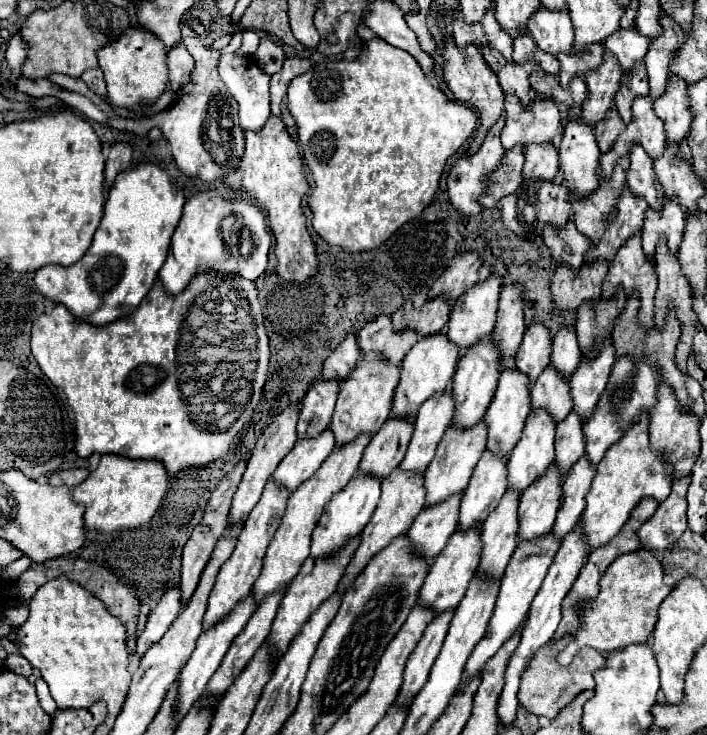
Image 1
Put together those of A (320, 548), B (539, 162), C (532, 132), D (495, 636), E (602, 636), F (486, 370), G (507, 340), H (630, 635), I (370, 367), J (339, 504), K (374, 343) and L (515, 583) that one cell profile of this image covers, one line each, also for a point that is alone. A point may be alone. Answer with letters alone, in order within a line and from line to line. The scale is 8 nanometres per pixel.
A J
B
C
D L
E H
F
G
I
K

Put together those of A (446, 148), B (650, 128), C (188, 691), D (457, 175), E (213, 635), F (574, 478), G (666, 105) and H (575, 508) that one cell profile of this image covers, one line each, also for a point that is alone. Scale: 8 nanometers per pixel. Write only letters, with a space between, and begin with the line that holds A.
A
B
C E
D
F H
G

